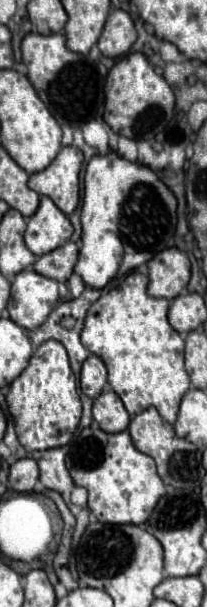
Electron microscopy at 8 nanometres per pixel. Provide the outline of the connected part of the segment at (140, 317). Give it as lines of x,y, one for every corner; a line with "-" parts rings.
131,272
117,288
103,294
91,304
81,332
83,346
97,354
109,370
109,384
123,400
131,416
155,406
169,424
175,424
179,402
191,388
185,368
185,338
169,324
169,306
173,300
153,298
147,294
149,278

